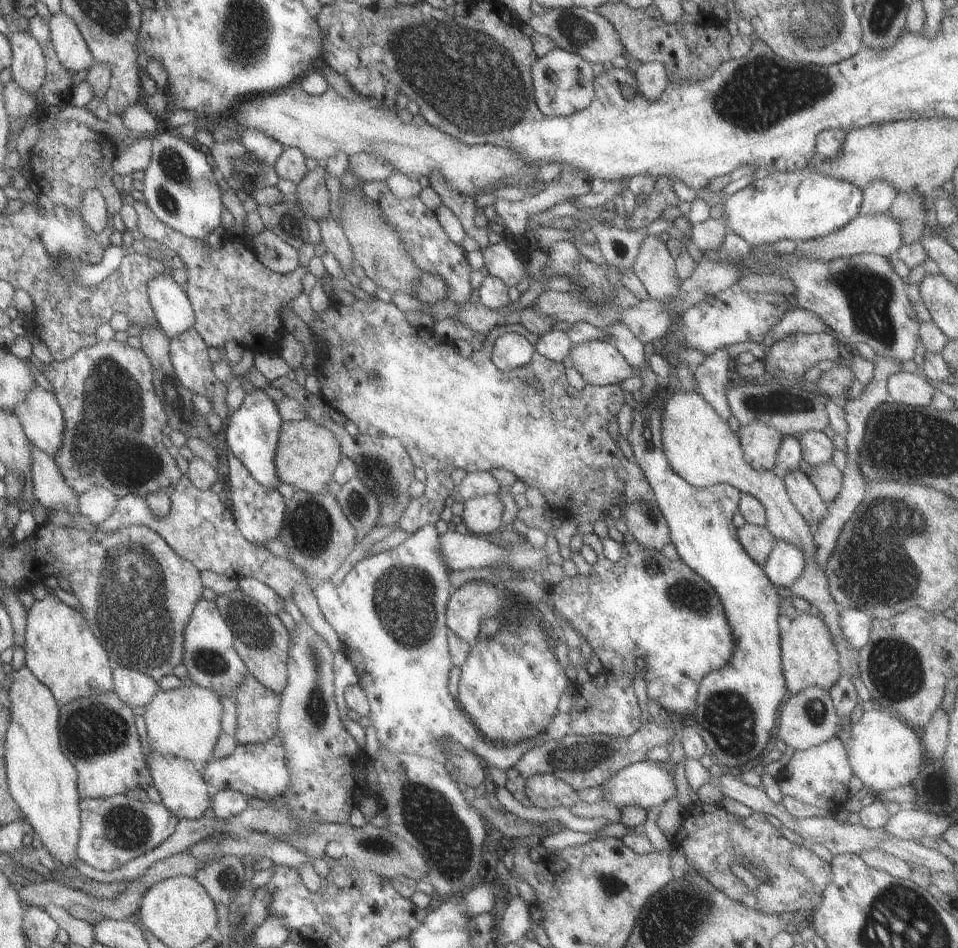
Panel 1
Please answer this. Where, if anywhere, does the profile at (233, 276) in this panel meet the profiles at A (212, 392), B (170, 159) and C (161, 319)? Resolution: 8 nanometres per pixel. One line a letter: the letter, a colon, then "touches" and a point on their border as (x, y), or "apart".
A: touches (198, 336)
B: touches (167, 226)
C: touches (190, 308)

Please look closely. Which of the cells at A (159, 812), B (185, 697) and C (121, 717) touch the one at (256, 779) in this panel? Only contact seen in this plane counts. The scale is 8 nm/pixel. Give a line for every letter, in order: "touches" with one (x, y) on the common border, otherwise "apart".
A: apart
B: touches (203, 763)
C: apart

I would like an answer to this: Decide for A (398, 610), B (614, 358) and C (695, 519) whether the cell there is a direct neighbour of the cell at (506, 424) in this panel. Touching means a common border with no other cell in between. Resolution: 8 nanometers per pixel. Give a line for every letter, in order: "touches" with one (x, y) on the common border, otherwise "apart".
A: touches (421, 527)
B: touches (601, 385)
C: touches (642, 475)

